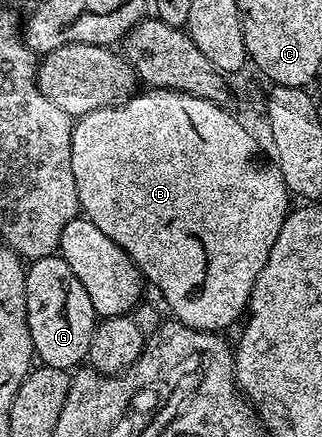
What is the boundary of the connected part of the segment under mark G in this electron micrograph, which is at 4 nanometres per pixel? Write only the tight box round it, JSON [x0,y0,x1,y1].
[25,254,97,372]

